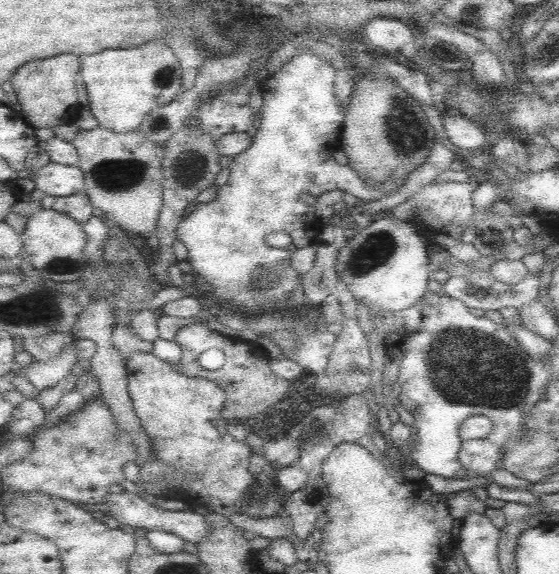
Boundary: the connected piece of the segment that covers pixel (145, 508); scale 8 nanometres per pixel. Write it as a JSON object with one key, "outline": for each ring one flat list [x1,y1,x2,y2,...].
{"outline":[[119,488,118,491,111,493,105,501,107,505,106,514,111,515,117,519,122,525,129,525,130,527,140,527,144,531,166,531,168,533,176,534,184,539,184,542,198,544,210,535,210,528,207,526,205,516,190,510,164,510,154,504,146,502,140,498,137,493,127,492,125,489]]}

